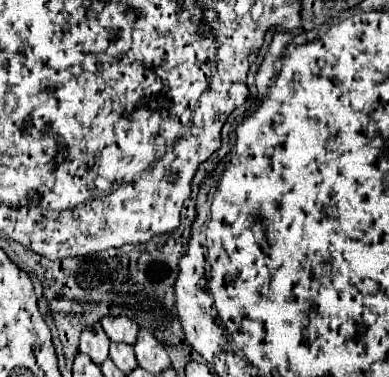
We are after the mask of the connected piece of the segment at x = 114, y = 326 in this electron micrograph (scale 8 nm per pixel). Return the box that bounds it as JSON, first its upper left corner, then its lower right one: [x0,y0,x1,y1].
[101,317,139,345]

